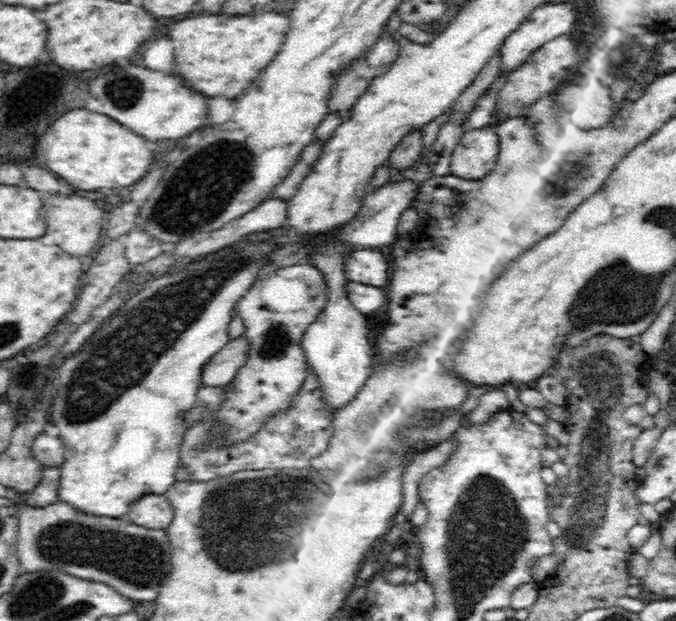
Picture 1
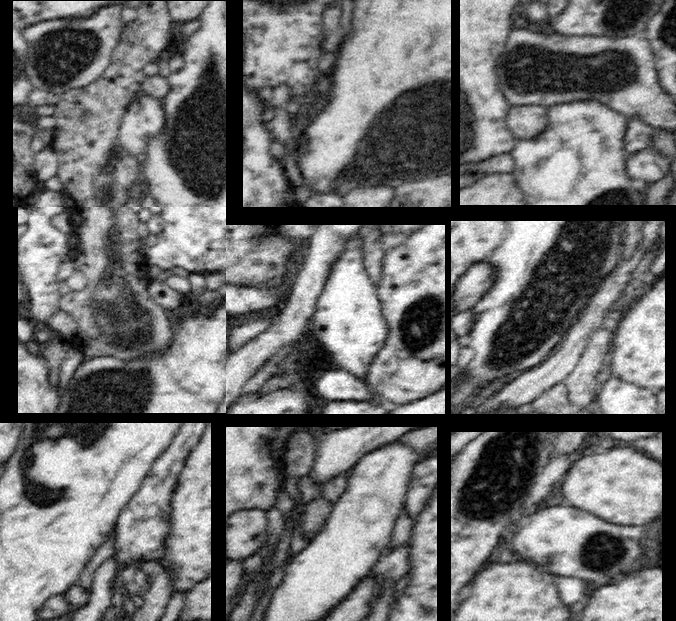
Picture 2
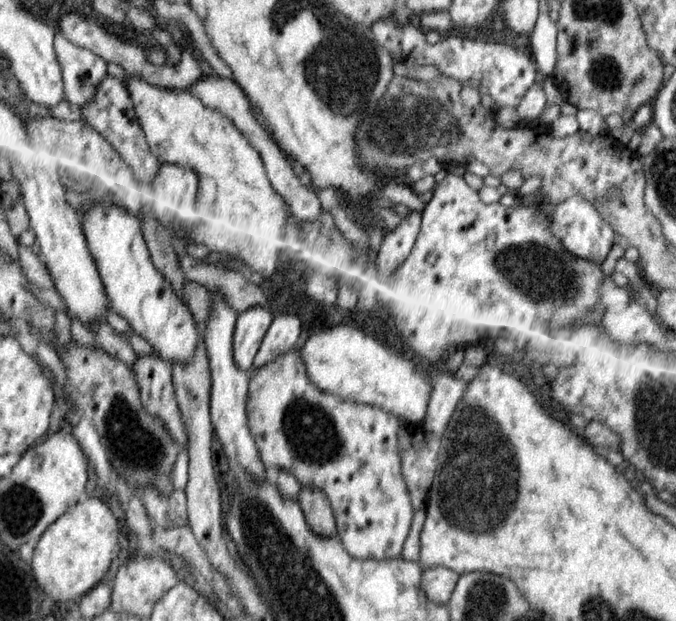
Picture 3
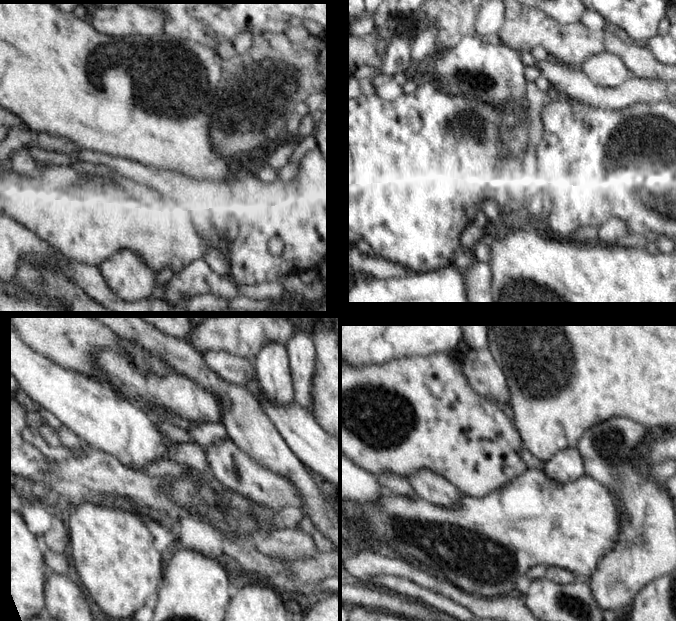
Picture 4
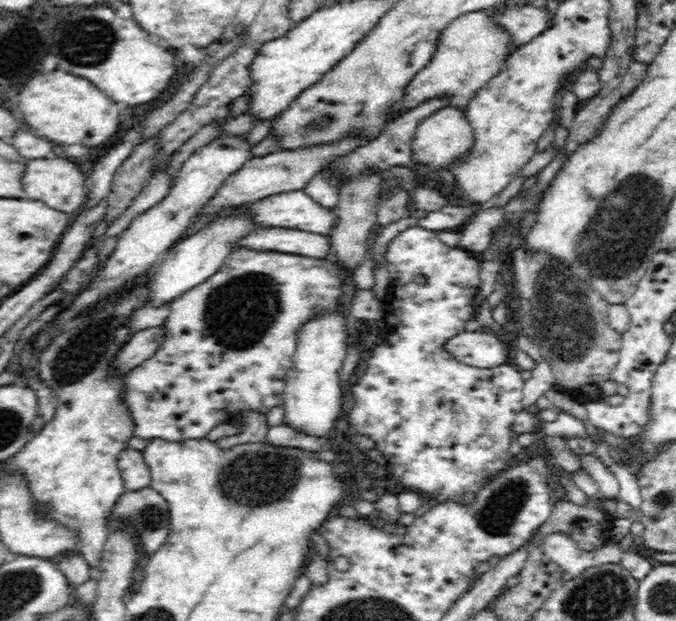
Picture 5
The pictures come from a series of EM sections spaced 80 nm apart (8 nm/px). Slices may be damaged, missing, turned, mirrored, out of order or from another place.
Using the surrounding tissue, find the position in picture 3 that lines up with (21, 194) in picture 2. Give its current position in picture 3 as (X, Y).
(568, 87)

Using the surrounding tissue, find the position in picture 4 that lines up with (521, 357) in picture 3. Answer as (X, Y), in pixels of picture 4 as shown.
(509, 207)

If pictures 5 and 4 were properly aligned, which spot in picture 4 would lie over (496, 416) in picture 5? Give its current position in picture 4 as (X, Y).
(390, 118)

